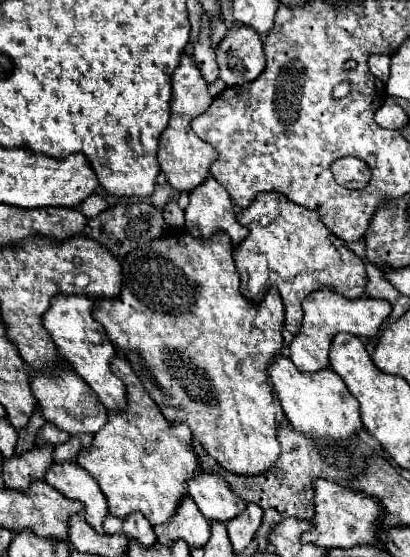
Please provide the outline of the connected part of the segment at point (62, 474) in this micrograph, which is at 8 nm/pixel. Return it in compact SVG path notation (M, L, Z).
M72 461L52 463L46 471L46 481L58 489L68 499L78 499L84 505L84 519L94 527L94 531L104 533L102 521L108 515L106 497L94 481L94 477Z

